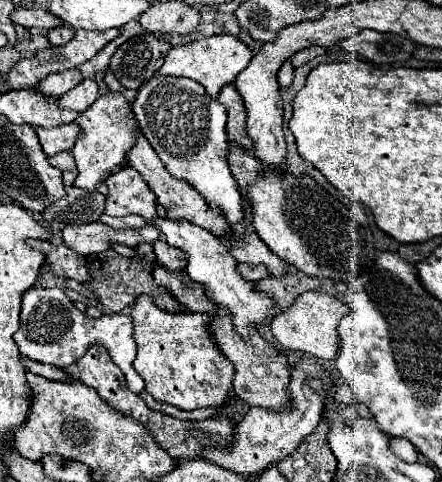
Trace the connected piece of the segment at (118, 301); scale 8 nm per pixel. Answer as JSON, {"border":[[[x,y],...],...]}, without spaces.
{"border":[[[141,243],[137,247],[137,253],[141,253],[141,257],[145,257],[145,261],[131,261],[129,257],[121,257],[113,249],[107,249],[105,253],[99,253],[97,257],[87,257],[89,271],[93,273],[93,281],[89,281],[85,285],[99,297],[99,301],[107,313],[121,313],[125,307],[131,307],[135,303],[135,299],[143,293],[151,295],[157,301],[157,305],[161,305],[161,309],[165,309],[169,313],[179,313],[181,311],[179,301],[171,299],[171,293],[163,293],[151,275],[149,261],[155,261],[153,245]]]}

